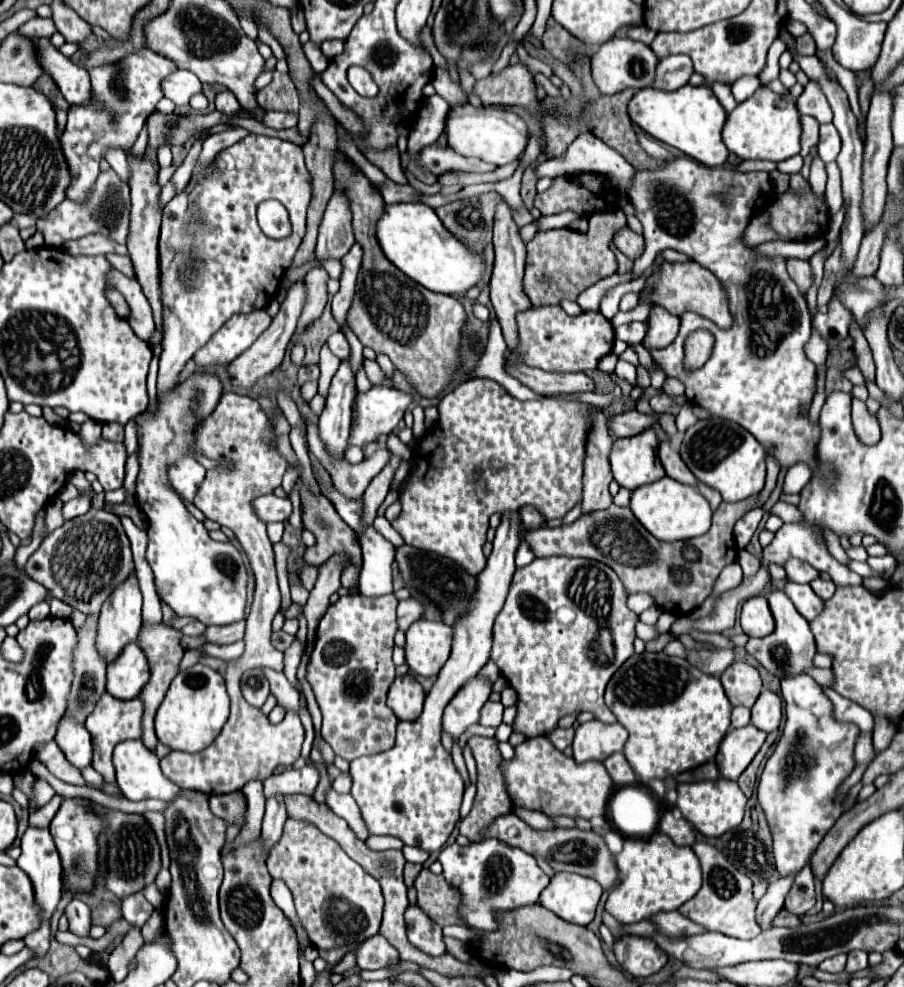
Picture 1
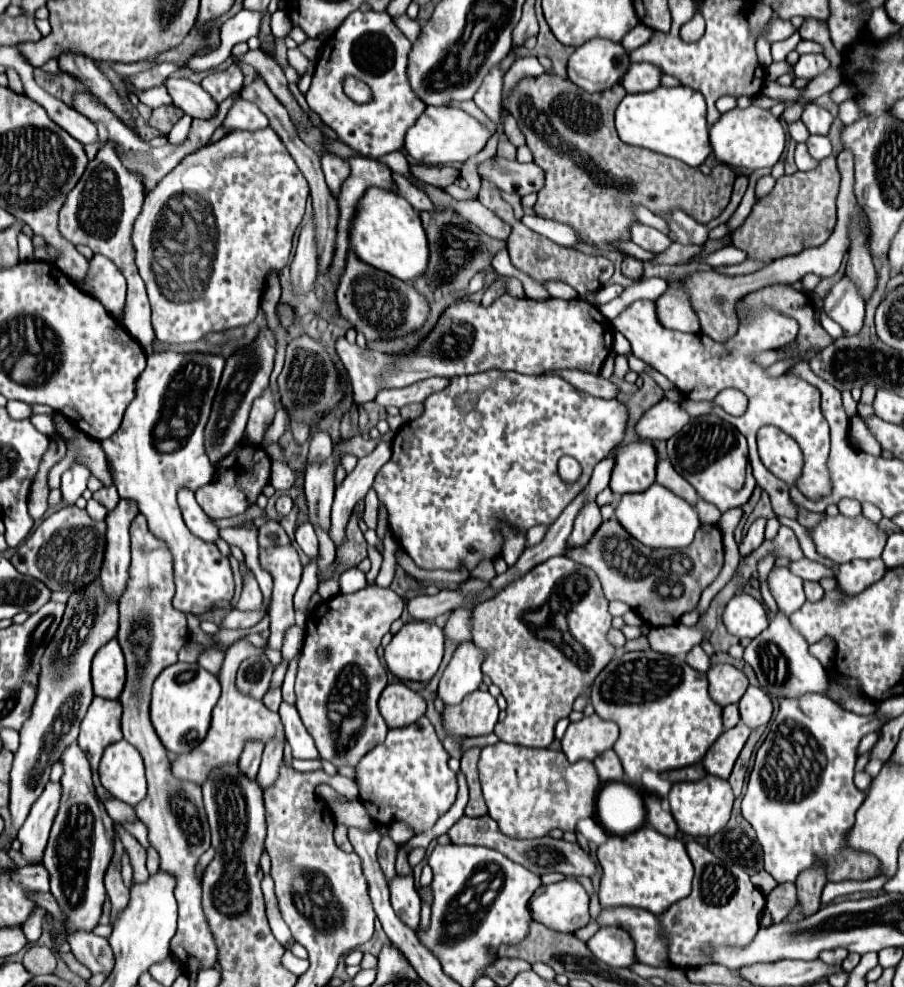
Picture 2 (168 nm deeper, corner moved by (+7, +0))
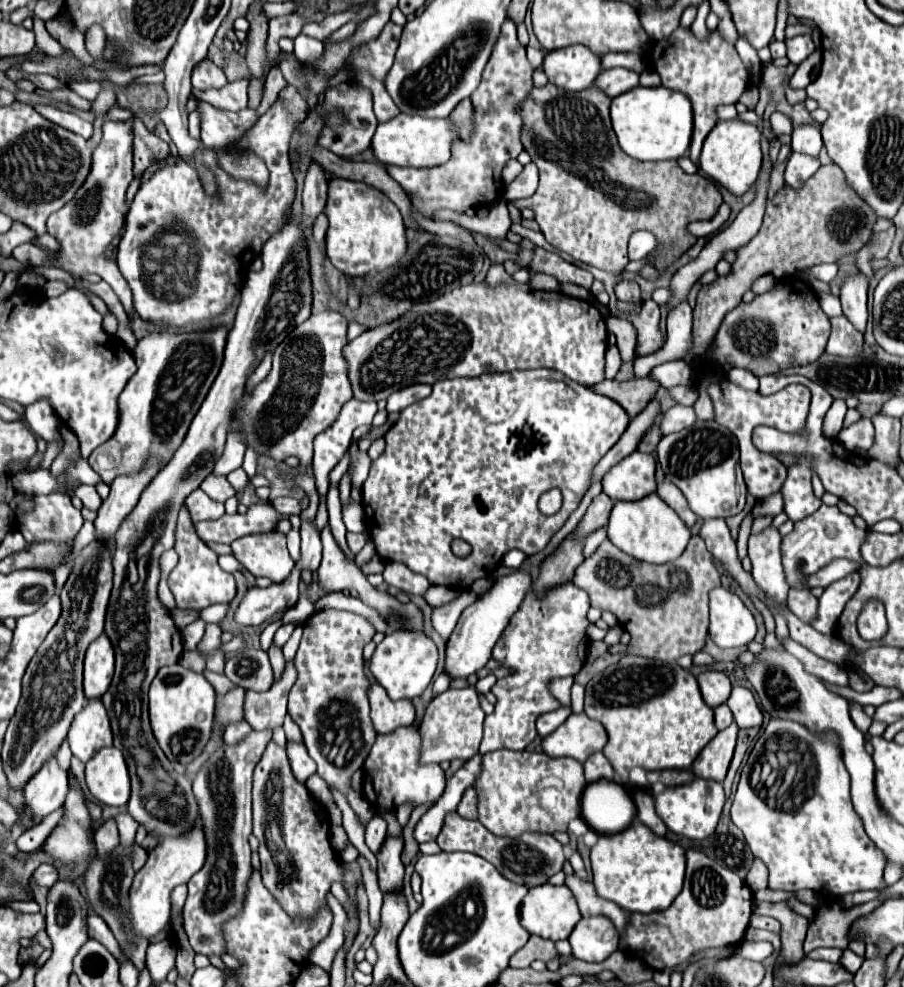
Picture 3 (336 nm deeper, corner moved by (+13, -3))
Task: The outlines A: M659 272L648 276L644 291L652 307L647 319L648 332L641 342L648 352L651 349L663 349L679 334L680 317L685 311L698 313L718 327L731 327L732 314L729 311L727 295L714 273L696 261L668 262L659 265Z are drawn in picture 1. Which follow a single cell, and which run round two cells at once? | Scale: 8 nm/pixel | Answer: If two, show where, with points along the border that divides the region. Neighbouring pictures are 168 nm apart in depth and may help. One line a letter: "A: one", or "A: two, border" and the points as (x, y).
A: two, border (652, 306), (661, 306), (671, 314), (678, 316)

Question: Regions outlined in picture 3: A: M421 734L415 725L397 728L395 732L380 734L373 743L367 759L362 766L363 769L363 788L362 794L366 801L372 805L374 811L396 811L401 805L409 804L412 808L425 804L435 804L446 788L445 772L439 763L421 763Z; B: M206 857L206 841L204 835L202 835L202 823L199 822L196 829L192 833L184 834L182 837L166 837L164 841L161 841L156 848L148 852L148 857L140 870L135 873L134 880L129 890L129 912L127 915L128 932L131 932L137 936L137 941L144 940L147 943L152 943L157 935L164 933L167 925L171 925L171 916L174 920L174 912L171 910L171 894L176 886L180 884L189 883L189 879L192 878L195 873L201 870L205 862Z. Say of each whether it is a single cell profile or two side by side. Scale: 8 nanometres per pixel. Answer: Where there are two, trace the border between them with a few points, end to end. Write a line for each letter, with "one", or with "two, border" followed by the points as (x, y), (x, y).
A: one
B: one

